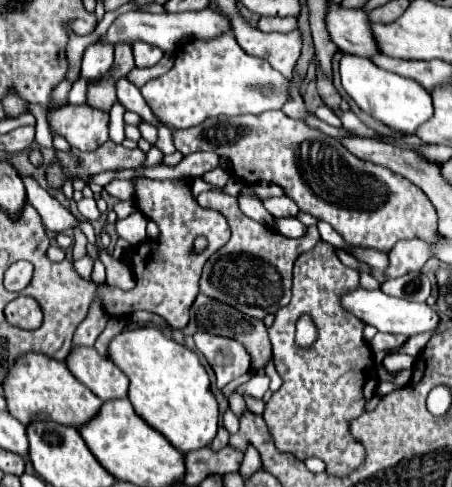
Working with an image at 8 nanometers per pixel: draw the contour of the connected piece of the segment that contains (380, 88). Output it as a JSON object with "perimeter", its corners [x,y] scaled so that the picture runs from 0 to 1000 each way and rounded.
{"perimeter":[[[759,111],[759,119],[750,123],[750,152],[759,185],[785,205],[785,214],[803,230],[821,234],[830,246],[856,255],[861,263],[874,263],[892,275],[918,275],[918,267],[958,238],[954,197],[931,172],[914,168],[909,160],[869,152],[861,144],[843,144],[830,131],[821,131],[816,119]]]}

